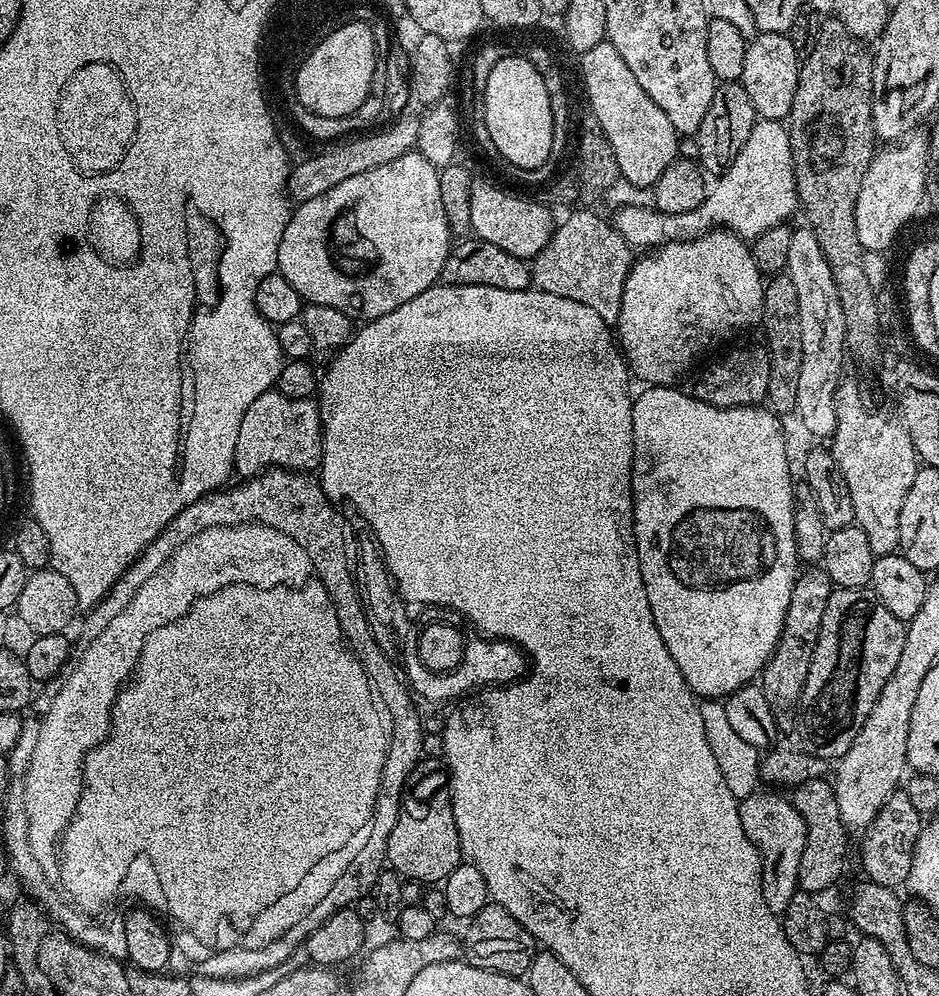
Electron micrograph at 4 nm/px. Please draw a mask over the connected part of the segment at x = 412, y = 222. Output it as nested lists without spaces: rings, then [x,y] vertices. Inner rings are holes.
[[[413,150],[407,152],[402,158],[394,158],[394,162],[386,166],[378,166],[374,170],[366,170],[366,174],[354,174],[354,178],[346,178],[346,182],[338,182],[334,190],[326,190],[314,198],[297,203],[282,234],[282,242],[278,246],[276,267],[284,275],[286,282],[290,282],[294,290],[298,290],[301,301],[342,310],[342,314],[346,314],[353,322],[367,322],[382,318],[382,314],[390,314],[390,310],[398,310],[402,302],[410,302],[410,298],[418,298],[422,290],[431,288],[437,283],[444,275],[444,263],[453,247],[454,237],[446,222],[446,210],[442,208],[440,173],[425,156]]]

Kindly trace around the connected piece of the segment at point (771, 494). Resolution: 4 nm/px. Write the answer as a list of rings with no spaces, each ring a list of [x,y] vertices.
[[[648,386],[641,396],[637,395],[632,402],[632,441],[634,442],[634,458],[632,459],[632,533],[636,536],[636,549],[638,550],[638,562],[642,570],[642,582],[646,586],[646,602],[650,602],[650,614],[654,614],[654,626],[658,628],[658,634],[662,636],[662,642],[666,644],[666,650],[670,650],[670,658],[678,664],[678,670],[682,672],[682,678],[688,683],[690,691],[695,692],[700,698],[726,698],[734,690],[738,690],[743,684],[751,684],[764,671],[764,663],[772,657],[776,649],[778,638],[782,634],[782,626],[786,618],[786,606],[790,606],[790,590],[794,590],[794,582],[798,575],[798,557],[796,553],[794,534],[794,514],[792,513],[792,468],[788,465],[788,444],[784,441],[784,428],[781,417],[764,406],[743,404],[737,408],[719,408],[702,402],[695,394],[688,396],[679,392],[676,386]]]

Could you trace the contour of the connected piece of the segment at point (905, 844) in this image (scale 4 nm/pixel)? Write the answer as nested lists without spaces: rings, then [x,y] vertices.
[[[902,790],[892,793],[878,814],[862,832],[864,841],[860,844],[860,864],[869,881],[893,890],[907,885],[910,862],[914,858],[914,846],[920,837],[922,814],[914,810],[910,798]]]

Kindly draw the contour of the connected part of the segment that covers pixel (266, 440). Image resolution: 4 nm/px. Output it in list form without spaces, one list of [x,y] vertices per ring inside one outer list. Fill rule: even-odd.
[[[275,390],[264,392],[254,398],[254,402],[250,402],[250,410],[242,414],[232,466],[235,475],[240,475],[240,478],[258,476],[269,468],[287,468],[290,472],[312,474],[322,462],[323,441],[320,405],[315,399],[290,398]]]

